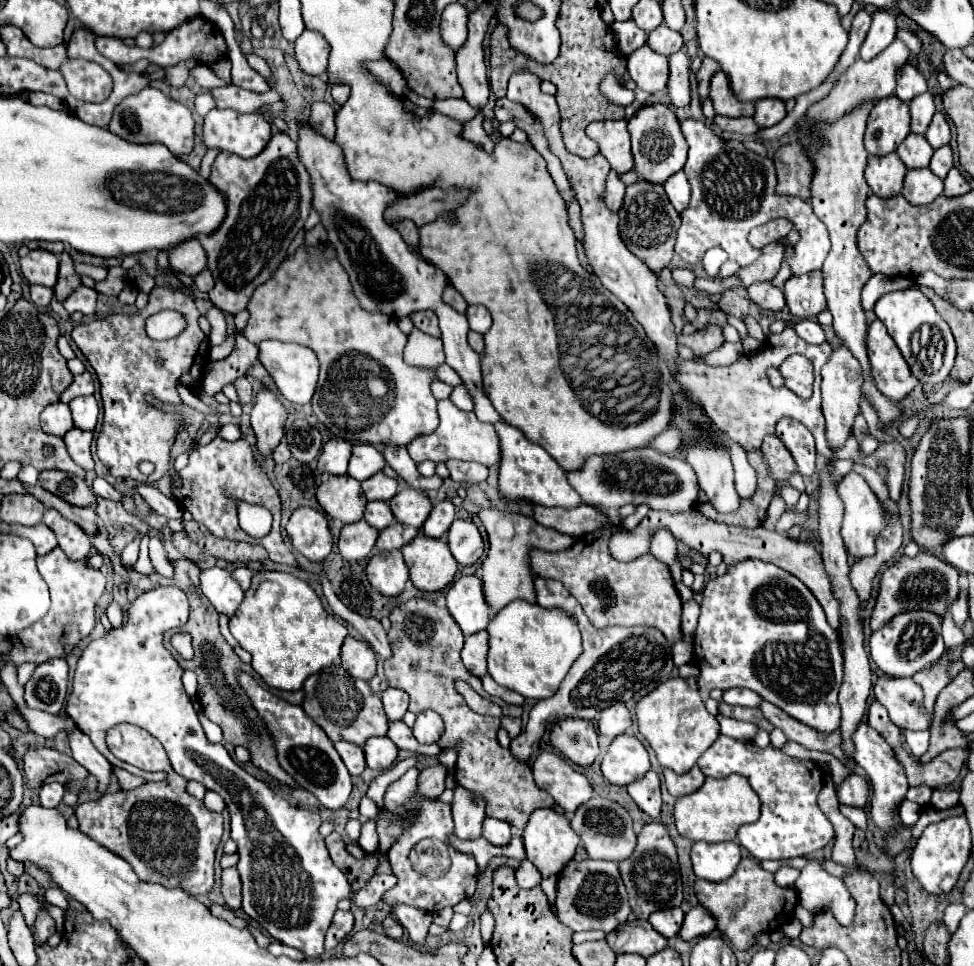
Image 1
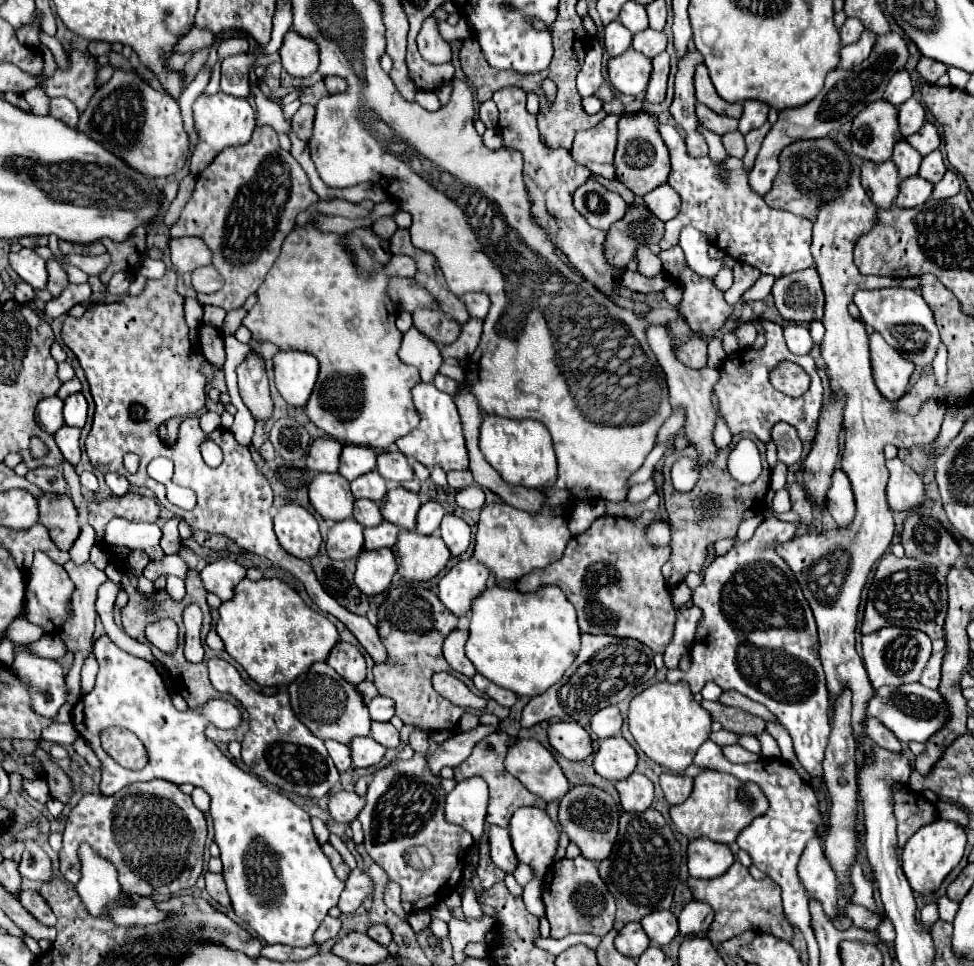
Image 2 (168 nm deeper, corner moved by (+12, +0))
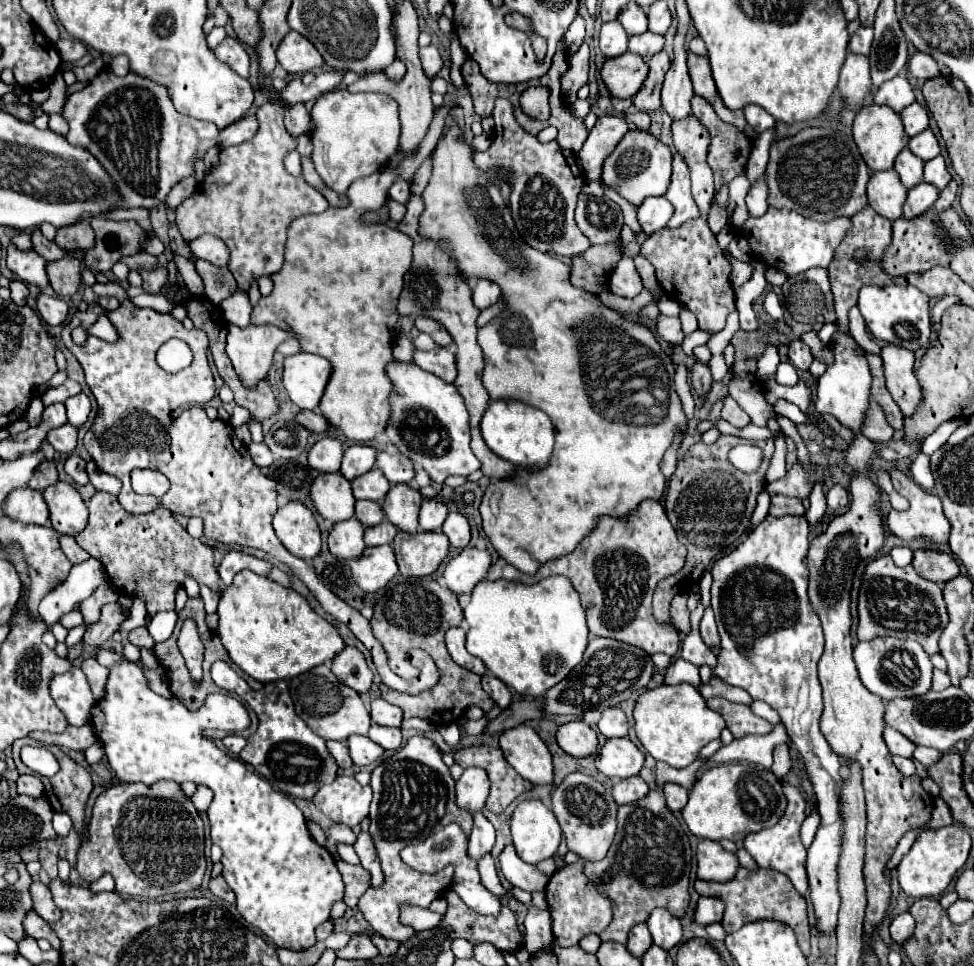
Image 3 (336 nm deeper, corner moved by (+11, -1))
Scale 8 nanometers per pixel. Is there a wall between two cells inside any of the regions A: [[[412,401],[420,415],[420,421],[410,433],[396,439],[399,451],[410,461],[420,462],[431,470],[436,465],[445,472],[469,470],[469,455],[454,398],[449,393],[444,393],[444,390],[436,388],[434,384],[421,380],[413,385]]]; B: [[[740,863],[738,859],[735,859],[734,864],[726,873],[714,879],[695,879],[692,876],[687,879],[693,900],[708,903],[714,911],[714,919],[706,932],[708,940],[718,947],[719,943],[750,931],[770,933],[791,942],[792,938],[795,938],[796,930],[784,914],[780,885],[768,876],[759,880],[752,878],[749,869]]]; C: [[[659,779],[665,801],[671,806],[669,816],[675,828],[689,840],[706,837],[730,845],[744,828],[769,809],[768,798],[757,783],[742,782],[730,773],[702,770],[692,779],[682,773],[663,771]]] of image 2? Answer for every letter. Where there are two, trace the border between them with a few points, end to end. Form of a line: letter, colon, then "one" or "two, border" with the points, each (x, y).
A: one
B: one
C: two, border (693, 779), (689, 795), (682, 802), (671, 806)

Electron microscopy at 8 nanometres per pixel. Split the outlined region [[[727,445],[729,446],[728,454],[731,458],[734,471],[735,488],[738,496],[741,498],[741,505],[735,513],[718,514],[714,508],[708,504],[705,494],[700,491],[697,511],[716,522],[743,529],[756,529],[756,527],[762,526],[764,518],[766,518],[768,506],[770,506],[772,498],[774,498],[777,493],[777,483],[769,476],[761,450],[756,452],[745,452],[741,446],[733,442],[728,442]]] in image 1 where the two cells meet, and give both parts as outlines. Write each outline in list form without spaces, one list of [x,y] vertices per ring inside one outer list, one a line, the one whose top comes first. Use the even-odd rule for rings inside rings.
[[[728,442],[729,456],[731,458],[734,477],[735,488],[741,500],[751,499],[756,493],[757,488],[757,473],[750,465],[747,452],[733,442]]]
[[[761,450],[747,452],[747,458],[752,468],[757,473],[756,493],[751,499],[741,500],[741,505],[735,513],[718,514],[708,504],[705,494],[699,492],[697,511],[704,516],[731,526],[743,529],[756,529],[762,526],[768,506],[777,493],[777,483],[770,478]]]

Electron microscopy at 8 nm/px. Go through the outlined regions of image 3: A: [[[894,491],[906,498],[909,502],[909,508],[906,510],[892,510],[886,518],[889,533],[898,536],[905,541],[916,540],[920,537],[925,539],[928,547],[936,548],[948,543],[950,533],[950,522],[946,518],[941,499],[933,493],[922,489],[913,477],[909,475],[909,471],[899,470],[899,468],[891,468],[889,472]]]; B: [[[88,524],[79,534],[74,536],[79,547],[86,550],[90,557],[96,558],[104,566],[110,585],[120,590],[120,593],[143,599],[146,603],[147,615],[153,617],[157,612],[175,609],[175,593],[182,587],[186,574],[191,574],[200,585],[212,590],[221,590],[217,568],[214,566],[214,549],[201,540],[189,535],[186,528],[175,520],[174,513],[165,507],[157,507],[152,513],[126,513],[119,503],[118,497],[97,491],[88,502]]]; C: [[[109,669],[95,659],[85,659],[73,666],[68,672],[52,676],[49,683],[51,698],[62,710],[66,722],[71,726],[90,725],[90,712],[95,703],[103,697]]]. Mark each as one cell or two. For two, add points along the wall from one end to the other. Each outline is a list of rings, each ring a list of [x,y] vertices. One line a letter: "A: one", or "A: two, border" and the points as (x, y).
A: one
B: one
C: two, border (79, 664), (78, 666), (85, 675), (89, 689), (97, 701)

